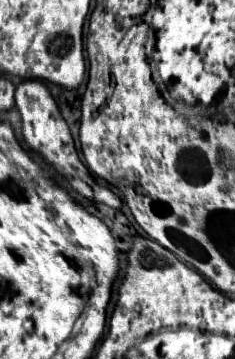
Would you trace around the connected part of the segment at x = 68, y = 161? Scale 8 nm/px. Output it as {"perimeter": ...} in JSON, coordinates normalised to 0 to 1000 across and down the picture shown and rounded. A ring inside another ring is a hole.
{"perimeter":[[[111,220],[94,226],[77,242],[68,242],[68,298],[94,320],[94,370],[102,370],[102,387],[111,398],[162,421],[247,482],[264,482],[289,510],[357,549],[391,554],[391,560],[417,560],[417,565],[451,565],[468,577],[494,577],[511,582],[519,560],[511,549],[468,532],[460,521],[443,515],[417,515],[417,504],[400,499],[400,487],[366,471],[366,460],[340,448],[332,426],[323,426],[323,409],[315,409],[315,387],[298,376],[298,359],[281,348],[281,337],[264,331],[264,315],[221,270],[221,259],[204,253],[204,242],[179,231],[179,226],[145,226],[145,220]]]}

